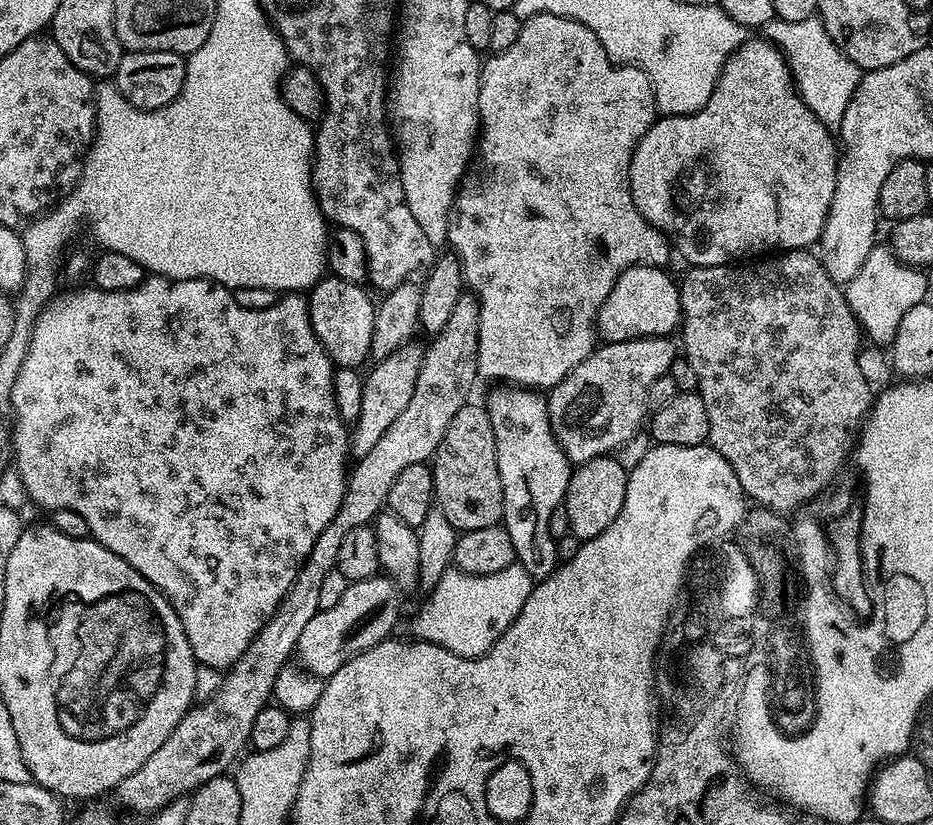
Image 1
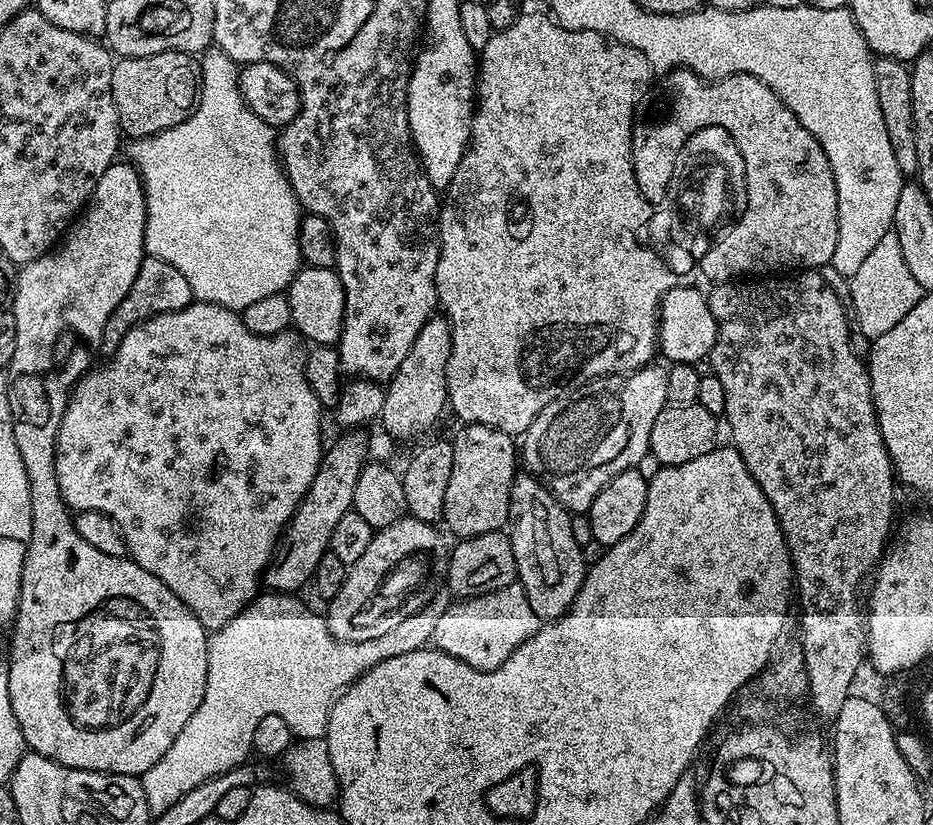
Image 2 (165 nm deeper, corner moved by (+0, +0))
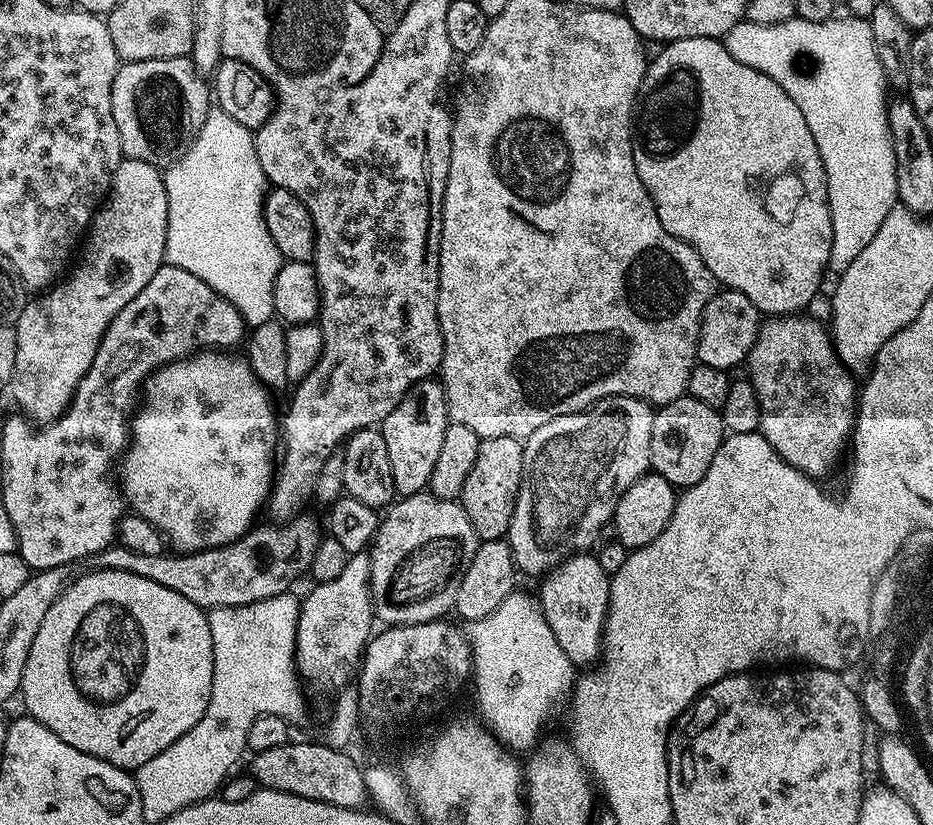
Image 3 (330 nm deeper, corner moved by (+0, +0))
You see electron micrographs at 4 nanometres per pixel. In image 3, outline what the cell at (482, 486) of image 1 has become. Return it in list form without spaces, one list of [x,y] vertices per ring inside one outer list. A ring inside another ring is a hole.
[[[514,438],[480,441],[478,458],[474,458],[474,466],[470,466],[470,475],[466,478],[466,486],[462,486],[458,503],[481,541],[507,537],[522,482],[523,461],[524,445],[521,441]]]

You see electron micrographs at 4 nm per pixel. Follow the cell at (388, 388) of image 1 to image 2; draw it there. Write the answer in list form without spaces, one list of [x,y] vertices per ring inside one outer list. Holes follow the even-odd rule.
[[[344,430],[333,444],[329,443],[320,458],[318,474],[310,482],[310,490],[296,508],[292,521],[284,529],[276,551],[265,568],[262,584],[276,594],[296,594],[299,588],[311,581],[322,554],[330,551],[334,529],[342,514],[352,511],[354,486],[358,486],[358,474],[362,474],[368,456],[368,436],[364,430]]]

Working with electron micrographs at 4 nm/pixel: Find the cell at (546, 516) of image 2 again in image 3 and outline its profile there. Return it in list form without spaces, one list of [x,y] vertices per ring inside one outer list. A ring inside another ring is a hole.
[[[592,554],[571,556],[539,581],[538,603],[558,646],[574,666],[592,666],[601,659],[604,623],[608,613],[610,575]]]

